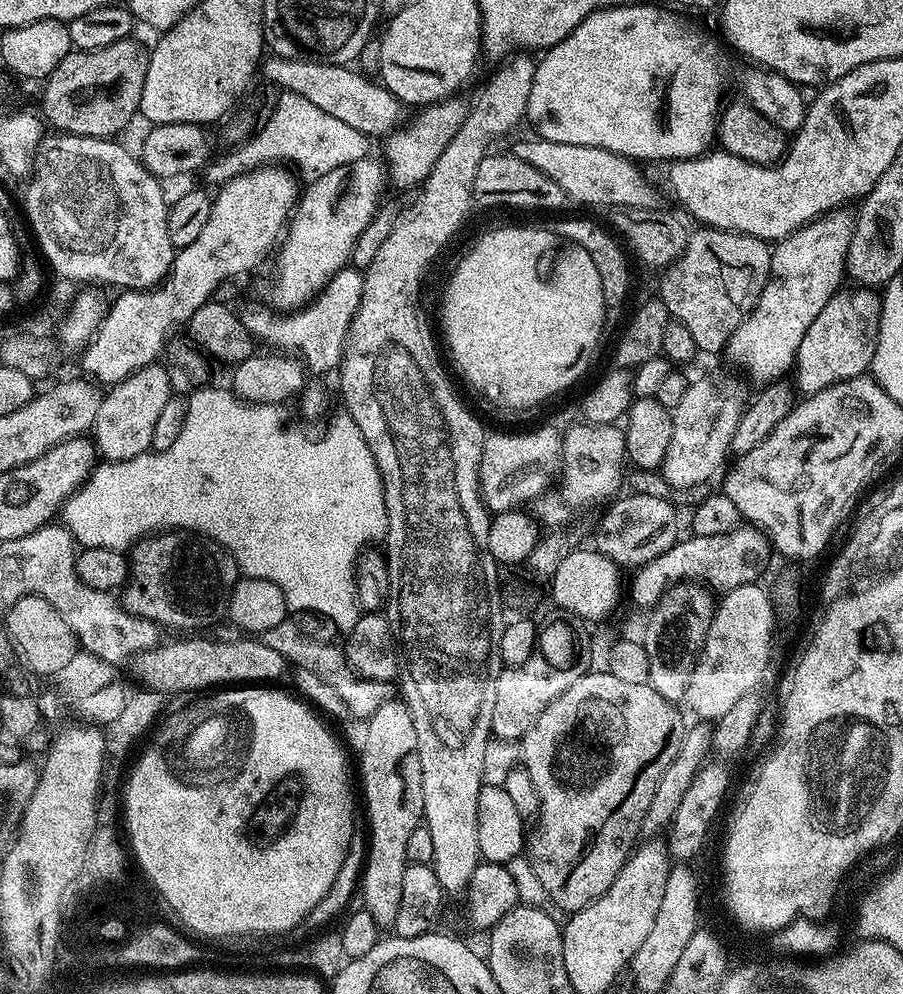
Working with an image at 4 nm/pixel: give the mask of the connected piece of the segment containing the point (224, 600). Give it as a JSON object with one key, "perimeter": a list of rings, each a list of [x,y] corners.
{"perimeter":[[[179,530],[154,534],[141,540],[131,553],[130,563],[131,577],[122,592],[124,607],[165,629],[210,627],[220,615],[223,617],[227,613],[232,587],[238,579],[236,560],[226,549],[199,534]]]}

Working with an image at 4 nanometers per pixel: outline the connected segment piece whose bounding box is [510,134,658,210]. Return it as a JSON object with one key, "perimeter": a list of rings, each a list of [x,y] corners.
{"perimeter":[[[529,134],[525,140],[516,140],[510,148],[511,155],[522,158],[522,162],[530,162],[534,170],[542,170],[546,178],[550,178],[564,192],[569,201],[577,200],[580,204],[601,204],[611,210],[627,210],[629,208],[654,208],[657,207],[656,192],[651,184],[640,174],[637,165],[626,156],[619,156],[605,148],[598,146],[570,146],[550,142],[546,138]]]}

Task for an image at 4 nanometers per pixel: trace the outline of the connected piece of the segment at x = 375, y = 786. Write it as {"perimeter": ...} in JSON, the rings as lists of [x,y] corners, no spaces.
{"perimeter":[[[403,699],[388,700],[377,703],[373,707],[371,716],[367,717],[366,724],[368,729],[364,732],[364,749],[360,752],[360,780],[364,783],[364,800],[362,796],[362,804],[368,807],[368,832],[370,839],[366,844],[366,859],[362,869],[362,892],[364,888],[364,904],[363,907],[368,913],[376,919],[376,923],[381,926],[395,925],[396,915],[398,914],[398,902],[402,902],[402,874],[404,869],[408,867],[408,855],[406,854],[406,842],[410,842],[410,834],[414,834],[414,830],[421,827],[424,818],[424,799],[422,798],[422,762],[418,758],[418,734],[414,730],[414,718],[410,718],[410,710],[404,704]]]}

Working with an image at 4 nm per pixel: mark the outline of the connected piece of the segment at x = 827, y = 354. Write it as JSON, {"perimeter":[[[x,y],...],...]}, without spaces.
{"perimeter":[[[842,290],[832,296],[818,318],[814,318],[810,330],[806,330],[794,365],[795,387],[800,387],[805,397],[843,380],[863,376],[871,369],[878,342],[880,296],[872,290],[859,291],[848,293]]]}

